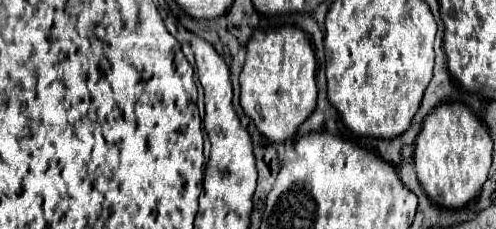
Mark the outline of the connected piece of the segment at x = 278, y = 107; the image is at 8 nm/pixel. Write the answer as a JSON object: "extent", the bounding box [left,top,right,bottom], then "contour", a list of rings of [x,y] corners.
{"extent":[240,27,316,143],"contour":[[[298,27],[256,31],[246,45],[240,91],[240,105],[260,133],[272,143],[292,139],[316,107],[316,57],[308,35]]]}

